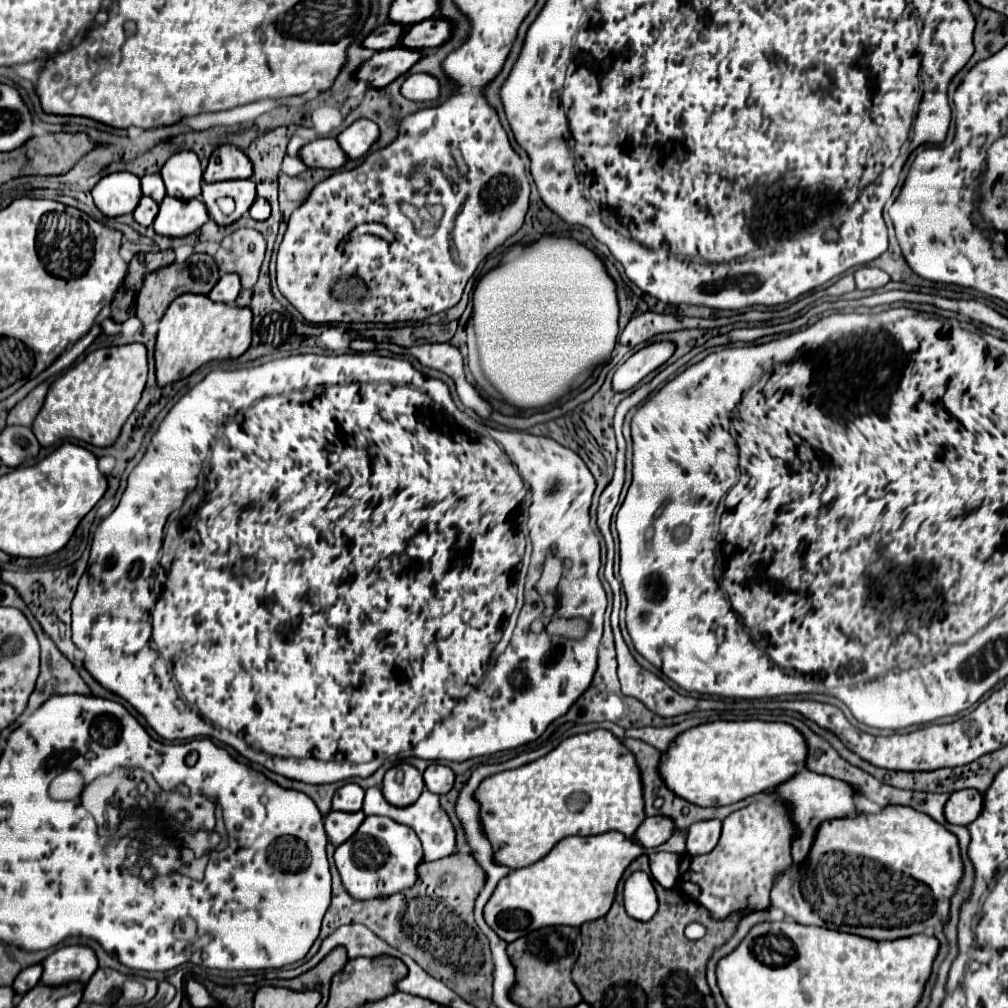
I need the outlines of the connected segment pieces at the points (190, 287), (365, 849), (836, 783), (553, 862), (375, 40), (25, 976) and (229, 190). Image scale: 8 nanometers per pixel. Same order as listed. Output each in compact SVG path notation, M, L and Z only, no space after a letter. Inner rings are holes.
M192 254L186 262L178 264L170 264L166 268L160 268L156 270L156 274L148 274L148 278L144 280L144 286L138 294L138 300L136 300L136 316L142 320L144 326L148 324L156 324L160 322L160 318L164 316L166 308L170 306L170 302L182 294L188 294L188 292L194 292L194 294L208 294L216 282L218 282L220 274L218 274L218 266L214 262L212 256L208 254Z
M368 816L356 834L334 850L334 862L352 898L374 900L412 888L418 882L418 866L424 862L424 850L410 826L398 824L386 816Z
M802 770L800 774L796 774L796 778L784 782L784 786L778 786L776 794L780 800L784 800L792 806L792 818L796 818L796 824L800 826L800 838L796 838L796 842L792 842L792 858L796 864L802 864L806 860L806 856L810 854L812 842L816 840L818 828L822 822L834 820L834 818L850 818L860 812L856 808L856 798L860 794L854 786L850 786L848 782L842 782L838 778L828 778L824 774L816 774L810 770Z
M616 830L598 834L598 836L568 836L560 844L556 844L536 864L512 870L506 878L502 878L484 908L484 918L488 926L496 934L500 934L500 938L504 938L506 942L514 942L516 938L528 934L530 930L544 928L544 926L558 926L558 924L582 926L584 922L598 920L608 914L616 898L616 888L624 870L640 854L642 854L642 848Z
M390 22L390 24L384 24L378 30L374 30L364 40L364 46L374 48L374 50L388 50L388 48L394 48L394 46L400 44L402 34L404 34L404 26L396 24L396 22Z
M36 964L36 966L30 966L26 970L22 970L18 976L16 976L16 982L12 984L12 988L16 990L18 996L26 994L28 990L32 990L38 982L40 982L40 974L42 974L42 966Z
M228 180L228 182L214 182L214 184L204 184L208 186L208 198L204 196L204 204L208 208L210 218L218 226L228 226L236 222L244 212L250 210L254 198L256 198L256 184L252 180ZM222 196L232 196L236 202L236 208L230 216L224 216L222 210L218 208L216 200Z

